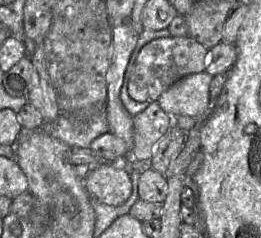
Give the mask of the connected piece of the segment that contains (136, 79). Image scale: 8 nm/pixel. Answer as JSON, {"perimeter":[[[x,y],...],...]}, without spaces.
{"perimeter":[[[165,37],[147,43],[140,51],[128,84],[130,96],[139,102],[157,101],[168,88],[181,78],[205,71],[209,49],[192,37]]]}

